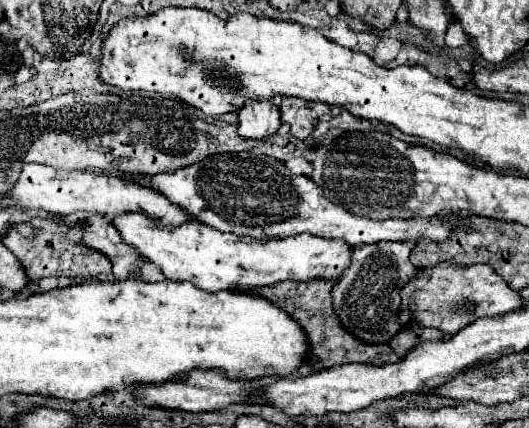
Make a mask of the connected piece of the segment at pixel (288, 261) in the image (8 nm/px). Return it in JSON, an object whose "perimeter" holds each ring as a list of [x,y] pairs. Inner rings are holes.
{"perimeter":[[[123,213],[113,219],[125,243],[161,267],[171,281],[189,281],[207,293],[241,291],[251,293],[257,287],[277,285],[281,281],[329,279],[339,281],[349,267],[353,247],[345,241],[329,241],[309,233],[285,239],[253,239],[235,233],[223,233],[199,221],[183,223],[181,227],[163,225],[143,213]]]}

